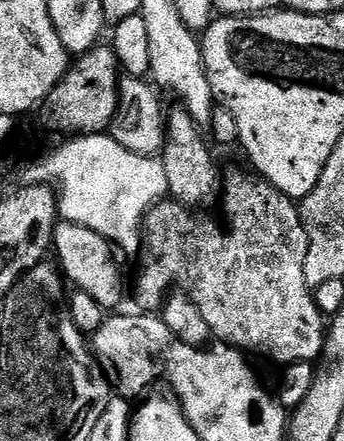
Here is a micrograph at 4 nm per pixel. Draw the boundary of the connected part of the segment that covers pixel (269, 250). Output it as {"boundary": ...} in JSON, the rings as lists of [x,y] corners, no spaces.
{"boundary":[[[230,173],[227,177],[225,174],[221,197],[222,213],[230,229],[205,225],[190,214],[193,212],[187,206],[173,199],[159,201],[143,217],[138,278],[134,281],[134,301],[142,308],[139,310],[146,315],[157,314],[168,294],[177,287],[192,299],[219,342],[250,355],[267,357],[283,367],[317,362],[326,344],[328,325],[306,283],[304,259],[308,259],[310,240],[295,198],[284,195],[269,181],[246,173]]]}

